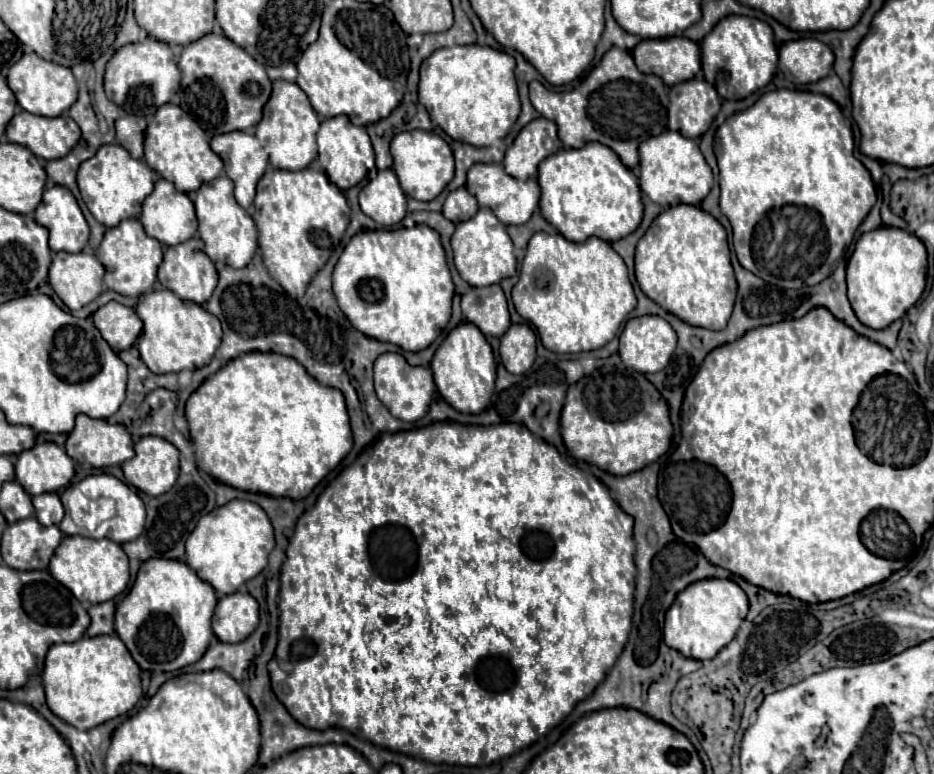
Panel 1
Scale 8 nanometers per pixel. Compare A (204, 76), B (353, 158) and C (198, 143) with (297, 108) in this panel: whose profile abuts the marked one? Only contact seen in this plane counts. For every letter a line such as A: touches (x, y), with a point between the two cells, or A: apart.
A: touches (264, 104)
B: touches (316, 141)
C: apart

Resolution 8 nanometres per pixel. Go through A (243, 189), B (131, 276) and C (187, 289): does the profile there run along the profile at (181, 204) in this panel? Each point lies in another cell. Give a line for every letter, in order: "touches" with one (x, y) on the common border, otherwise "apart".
A: apart
B: touches (149, 234)
C: touches (179, 242)

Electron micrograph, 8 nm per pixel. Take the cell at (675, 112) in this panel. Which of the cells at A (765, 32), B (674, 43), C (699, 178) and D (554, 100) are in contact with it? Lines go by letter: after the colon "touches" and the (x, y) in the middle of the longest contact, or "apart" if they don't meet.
A: touches (711, 86)
B: touches (684, 81)
C: touches (682, 134)
D: touches (666, 108)

